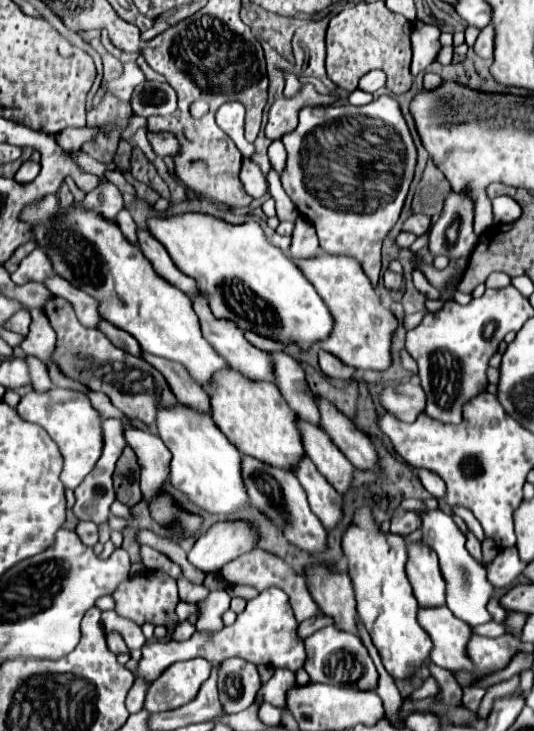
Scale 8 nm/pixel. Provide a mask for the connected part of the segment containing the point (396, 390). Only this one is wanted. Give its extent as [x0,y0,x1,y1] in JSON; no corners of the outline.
[380,383,426,423]

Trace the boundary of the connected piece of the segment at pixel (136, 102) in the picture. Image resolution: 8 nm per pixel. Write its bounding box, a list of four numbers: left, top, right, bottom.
[132,81,176,117]

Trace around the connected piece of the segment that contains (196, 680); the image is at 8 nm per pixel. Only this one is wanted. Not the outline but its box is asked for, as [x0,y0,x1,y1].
[144,657,212,713]

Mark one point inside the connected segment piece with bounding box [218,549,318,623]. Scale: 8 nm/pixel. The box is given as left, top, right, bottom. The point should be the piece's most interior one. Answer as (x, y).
(259, 569)

